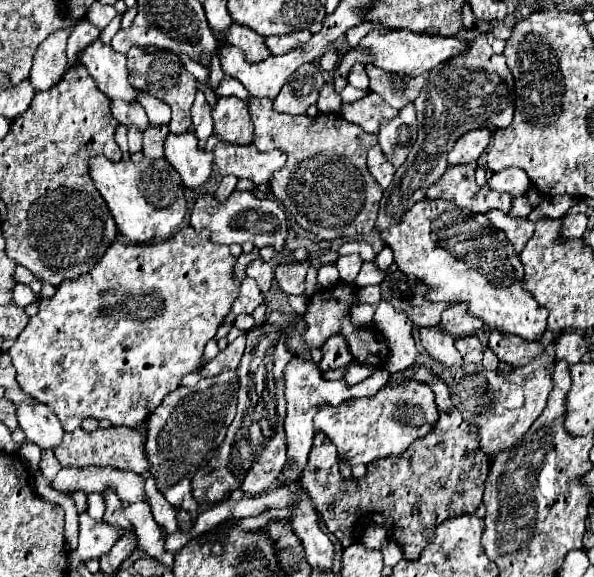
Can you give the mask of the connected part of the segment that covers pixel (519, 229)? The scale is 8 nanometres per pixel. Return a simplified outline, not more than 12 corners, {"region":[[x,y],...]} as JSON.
{"region":[[501,210],[485,216],[521,250],[533,234],[533,222],[509,218]]}

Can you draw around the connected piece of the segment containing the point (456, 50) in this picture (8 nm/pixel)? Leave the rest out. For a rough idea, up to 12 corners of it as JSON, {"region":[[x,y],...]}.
{"region":[[379,28],[343,56],[337,92],[355,62],[387,72],[429,72],[471,44]]}

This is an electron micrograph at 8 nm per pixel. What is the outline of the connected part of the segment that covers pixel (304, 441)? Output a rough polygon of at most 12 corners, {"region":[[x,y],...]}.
{"region":[[295,354],[287,366],[287,462],[277,486],[297,480],[313,444],[319,402],[375,394],[389,380],[377,370],[361,384],[323,380]]}

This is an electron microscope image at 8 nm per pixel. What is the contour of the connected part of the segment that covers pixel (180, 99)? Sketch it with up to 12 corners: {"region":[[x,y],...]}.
{"region":[[165,50],[127,52],[133,88],[171,106],[169,130],[187,132],[197,80]]}

